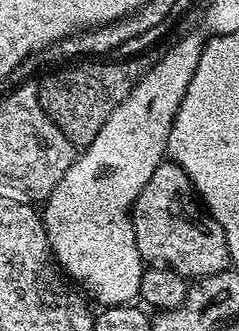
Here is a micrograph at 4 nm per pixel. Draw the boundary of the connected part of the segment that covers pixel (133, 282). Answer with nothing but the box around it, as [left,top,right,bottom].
[42,34,203,307]

